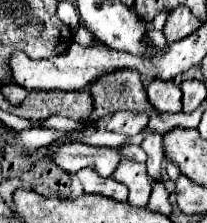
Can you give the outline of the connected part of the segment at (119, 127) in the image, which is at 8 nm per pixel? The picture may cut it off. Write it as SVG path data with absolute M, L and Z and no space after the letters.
M118 112L110 118L106 130L110 132L120 132L120 134L138 134L144 130L144 126L148 124L148 114L142 114L142 112Z

